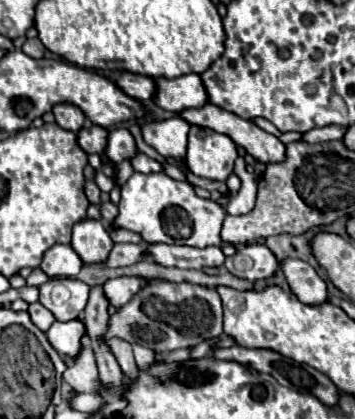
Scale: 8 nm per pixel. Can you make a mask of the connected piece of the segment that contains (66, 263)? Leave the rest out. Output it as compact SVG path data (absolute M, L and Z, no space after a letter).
M57 244L49 248L43 256L41 270L51 278L75 278L81 270L83 262L77 252L67 244Z

